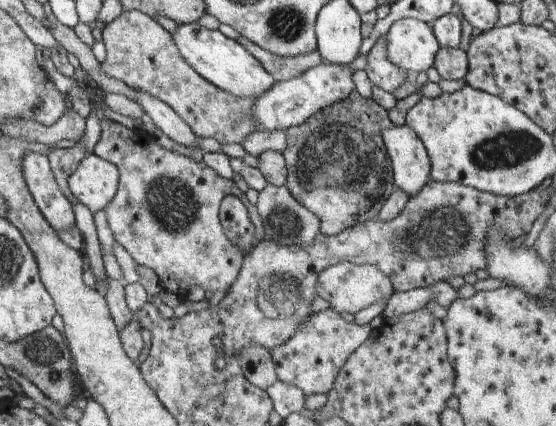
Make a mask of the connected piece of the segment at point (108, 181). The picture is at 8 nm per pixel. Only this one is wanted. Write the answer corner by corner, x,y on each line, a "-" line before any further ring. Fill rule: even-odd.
98,155
86,156
70,175
69,188
92,213
105,209
119,188
119,167

